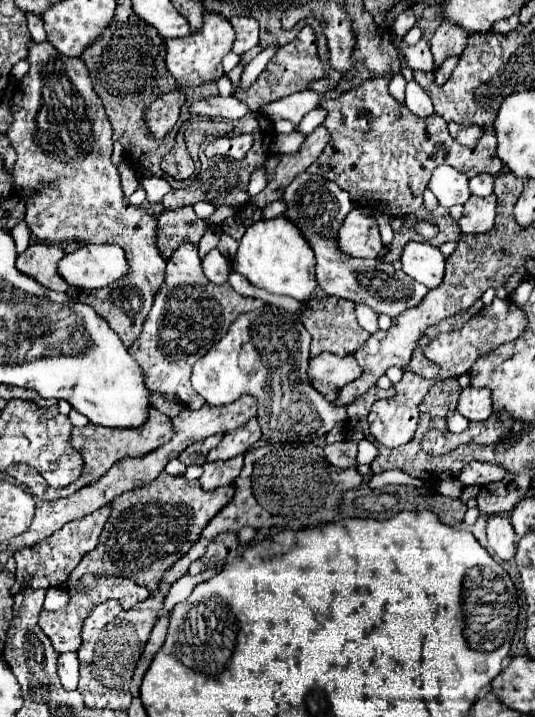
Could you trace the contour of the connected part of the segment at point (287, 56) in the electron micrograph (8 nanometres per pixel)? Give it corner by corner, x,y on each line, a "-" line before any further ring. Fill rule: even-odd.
306,24
300,34
296,36
296,40
292,40
290,44
278,48
278,52
272,56
272,60
268,62
266,70
258,76
258,80
248,88
248,92
240,92
240,90
234,90
234,96
236,98
242,98
242,102
246,102
250,106
252,112
260,112
260,108
268,102
274,102
282,96
288,96
288,94
294,94
294,92
300,92
300,90
306,90
308,88
308,82
310,80
316,80
316,78
322,78
324,76
324,66
322,62
318,60
316,56
316,36
314,36
314,30
310,24

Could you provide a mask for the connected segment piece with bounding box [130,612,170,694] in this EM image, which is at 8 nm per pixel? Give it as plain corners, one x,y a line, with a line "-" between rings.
166,612
164,616
158,618
158,622
156,622
156,626
154,626
154,630
152,630
152,636
150,636
150,640
148,640
148,644
146,644
142,656
140,656
140,662
138,662
136,670
134,670
132,684
130,684
130,692
132,692
132,694
138,694
138,690
140,690
140,682
142,682
142,678
144,678
148,666
152,664
156,652
162,648
162,644
164,644
164,640
166,640
168,622
170,622
170,612

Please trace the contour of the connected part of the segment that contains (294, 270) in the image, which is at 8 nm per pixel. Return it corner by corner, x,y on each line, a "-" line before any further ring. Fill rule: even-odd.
282,216
272,220
258,220
246,226
238,254
232,262
232,268
246,276
252,286
262,288
270,294
292,296
300,302
308,302
310,294
316,288
314,266
316,260
310,244
302,238
302,234
298,234
298,228
292,222
286,222

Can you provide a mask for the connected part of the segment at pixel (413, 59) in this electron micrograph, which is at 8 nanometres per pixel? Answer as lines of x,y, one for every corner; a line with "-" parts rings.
402,40
402,50
404,50
404,58
408,62
408,66
412,70
432,70
434,60
432,60
432,52
426,40
420,40
416,46
409,46

